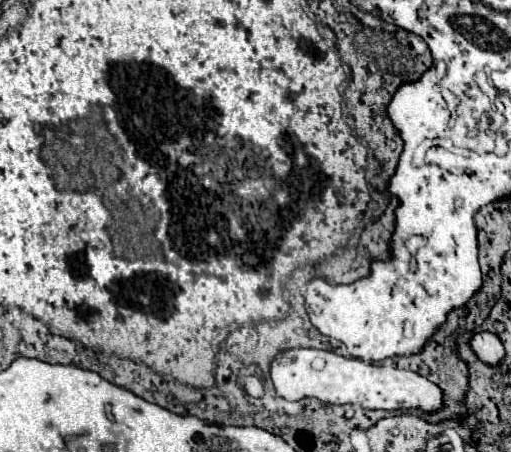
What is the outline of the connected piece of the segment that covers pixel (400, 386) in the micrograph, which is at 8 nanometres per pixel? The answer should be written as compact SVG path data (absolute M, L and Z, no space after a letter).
M285 349L285 351L281 351L271 361L271 381L275 385L275 391L281 397L285 397L287 401L299 401L303 397L315 397L315 399L325 401L325 403L335 403L335 405L355 403L355 405L361 405L365 409L421 407L423 411L435 411L441 407L441 389L415 371L403 371L399 367L367 363L363 359L353 359L353 357L349 359L349 357L341 357L333 351L323 351L323 349Z

